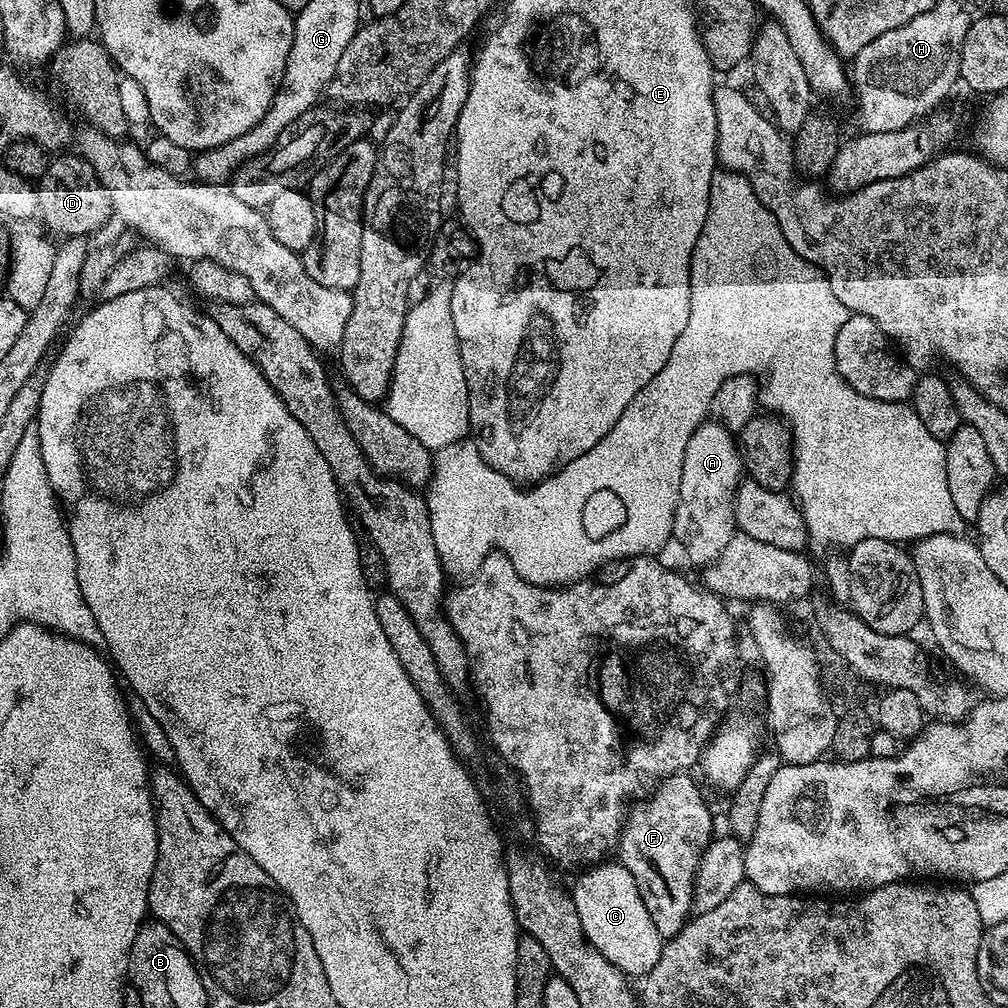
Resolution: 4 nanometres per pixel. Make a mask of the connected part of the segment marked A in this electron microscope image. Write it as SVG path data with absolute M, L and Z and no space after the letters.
M719 422L708 423L701 423L690 434L690 442L686 442L686 450L680 457L682 482L678 486L678 506L672 527L675 543L684 547L690 563L699 566L712 564L737 535L734 502L736 487L745 475L737 437Z

